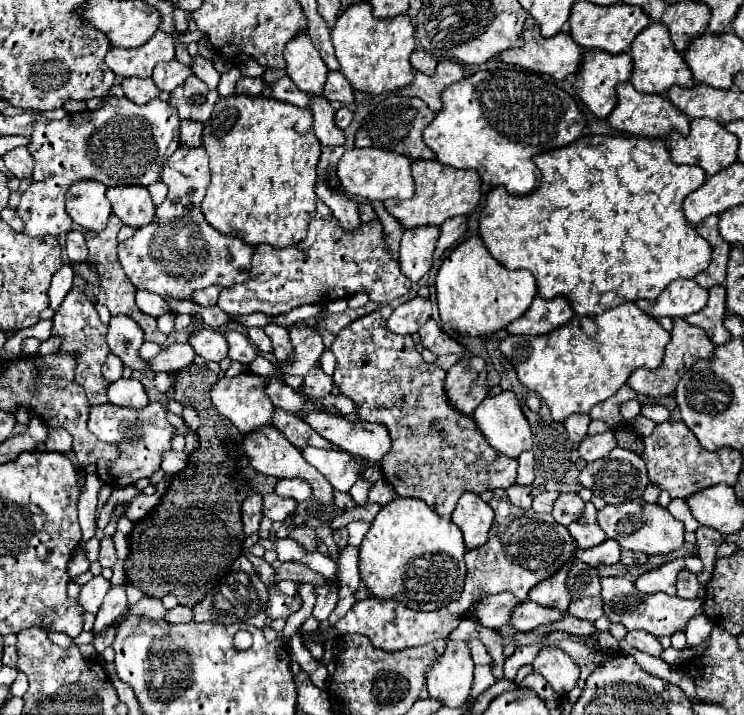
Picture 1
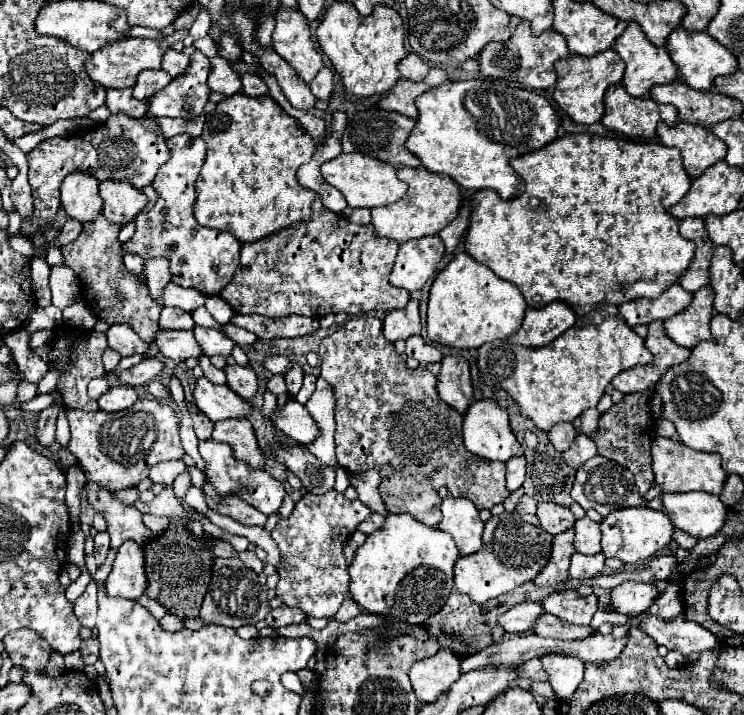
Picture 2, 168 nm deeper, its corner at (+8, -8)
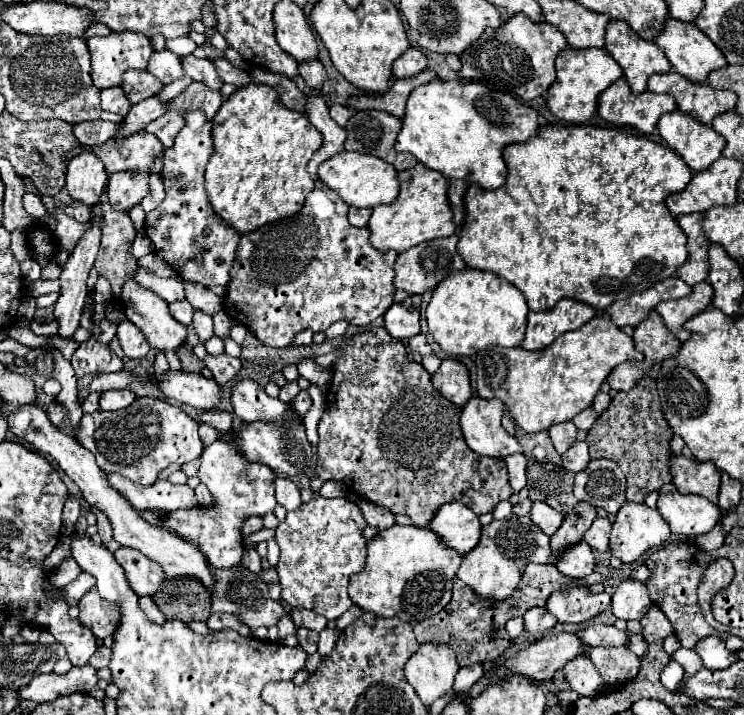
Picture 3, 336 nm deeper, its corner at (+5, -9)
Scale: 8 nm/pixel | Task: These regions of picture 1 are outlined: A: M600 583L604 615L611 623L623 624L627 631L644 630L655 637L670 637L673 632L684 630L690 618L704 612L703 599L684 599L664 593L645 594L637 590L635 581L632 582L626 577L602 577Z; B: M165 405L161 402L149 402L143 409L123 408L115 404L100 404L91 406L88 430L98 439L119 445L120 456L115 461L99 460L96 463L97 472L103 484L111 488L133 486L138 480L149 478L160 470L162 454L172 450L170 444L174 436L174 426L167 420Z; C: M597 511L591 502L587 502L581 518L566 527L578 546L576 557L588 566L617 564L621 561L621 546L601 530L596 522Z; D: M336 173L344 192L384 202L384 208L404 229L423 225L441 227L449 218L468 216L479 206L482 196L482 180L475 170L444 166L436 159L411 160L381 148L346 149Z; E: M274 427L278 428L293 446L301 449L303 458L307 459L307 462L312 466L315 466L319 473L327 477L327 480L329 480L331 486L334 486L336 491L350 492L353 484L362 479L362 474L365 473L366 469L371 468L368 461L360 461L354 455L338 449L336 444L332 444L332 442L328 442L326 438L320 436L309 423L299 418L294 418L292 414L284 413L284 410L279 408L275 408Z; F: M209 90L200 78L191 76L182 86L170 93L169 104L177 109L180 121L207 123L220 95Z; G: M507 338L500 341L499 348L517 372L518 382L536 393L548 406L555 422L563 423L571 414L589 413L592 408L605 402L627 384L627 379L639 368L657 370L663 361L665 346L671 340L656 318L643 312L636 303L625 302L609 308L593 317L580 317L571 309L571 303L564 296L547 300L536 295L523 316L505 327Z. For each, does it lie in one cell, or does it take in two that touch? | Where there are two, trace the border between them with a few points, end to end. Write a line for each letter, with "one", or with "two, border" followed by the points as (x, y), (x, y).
A: one
B: one
C: two, border (608, 539), (592, 547), (578, 549)
D: two, border (412, 160), (409, 164), (414, 183), (411, 196), (408, 198), (390, 197), (384, 203)
E: two, border (337, 449), (308, 446), (301, 450)
F: one
G: two, border (574, 314), (565, 323), (546, 333), (539, 335), (508, 335)

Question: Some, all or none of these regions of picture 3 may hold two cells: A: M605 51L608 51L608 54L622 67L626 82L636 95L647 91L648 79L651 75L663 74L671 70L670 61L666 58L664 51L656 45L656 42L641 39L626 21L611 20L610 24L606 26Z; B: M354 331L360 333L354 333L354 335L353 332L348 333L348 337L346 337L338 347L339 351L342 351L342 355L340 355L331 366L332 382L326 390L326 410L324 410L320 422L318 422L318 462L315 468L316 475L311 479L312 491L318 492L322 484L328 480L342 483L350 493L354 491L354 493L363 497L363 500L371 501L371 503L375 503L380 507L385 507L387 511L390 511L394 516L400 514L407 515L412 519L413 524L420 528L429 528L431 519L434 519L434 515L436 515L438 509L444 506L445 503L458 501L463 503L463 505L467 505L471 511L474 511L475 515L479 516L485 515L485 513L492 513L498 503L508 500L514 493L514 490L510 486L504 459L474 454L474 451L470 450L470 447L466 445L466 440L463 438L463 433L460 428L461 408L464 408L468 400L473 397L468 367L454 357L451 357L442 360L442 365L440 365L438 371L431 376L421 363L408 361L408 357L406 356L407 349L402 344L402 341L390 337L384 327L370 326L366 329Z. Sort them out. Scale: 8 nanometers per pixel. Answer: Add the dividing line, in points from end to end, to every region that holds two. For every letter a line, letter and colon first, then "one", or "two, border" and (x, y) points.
A: one
B: two, border (431, 376), (431, 384), (460, 408)

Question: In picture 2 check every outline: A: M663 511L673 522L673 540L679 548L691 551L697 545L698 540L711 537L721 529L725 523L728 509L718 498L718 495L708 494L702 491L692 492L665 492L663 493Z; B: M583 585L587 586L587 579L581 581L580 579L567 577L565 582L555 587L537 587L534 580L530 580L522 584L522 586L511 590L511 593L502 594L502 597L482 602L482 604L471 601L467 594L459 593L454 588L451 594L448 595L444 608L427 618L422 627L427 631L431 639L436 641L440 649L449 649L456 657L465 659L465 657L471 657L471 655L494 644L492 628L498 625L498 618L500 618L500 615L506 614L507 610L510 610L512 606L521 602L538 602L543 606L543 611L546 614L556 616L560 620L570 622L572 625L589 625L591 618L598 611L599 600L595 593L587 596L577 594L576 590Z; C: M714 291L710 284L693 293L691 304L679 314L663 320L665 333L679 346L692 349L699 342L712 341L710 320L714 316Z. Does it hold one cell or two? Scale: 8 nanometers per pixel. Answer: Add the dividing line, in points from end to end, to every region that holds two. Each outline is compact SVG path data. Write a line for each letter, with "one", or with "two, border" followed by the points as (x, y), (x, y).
A: two, border (674, 529), (682, 529), (698, 539)
B: two, border (575, 591), (573, 589), (554, 591), (539, 602)
C: one

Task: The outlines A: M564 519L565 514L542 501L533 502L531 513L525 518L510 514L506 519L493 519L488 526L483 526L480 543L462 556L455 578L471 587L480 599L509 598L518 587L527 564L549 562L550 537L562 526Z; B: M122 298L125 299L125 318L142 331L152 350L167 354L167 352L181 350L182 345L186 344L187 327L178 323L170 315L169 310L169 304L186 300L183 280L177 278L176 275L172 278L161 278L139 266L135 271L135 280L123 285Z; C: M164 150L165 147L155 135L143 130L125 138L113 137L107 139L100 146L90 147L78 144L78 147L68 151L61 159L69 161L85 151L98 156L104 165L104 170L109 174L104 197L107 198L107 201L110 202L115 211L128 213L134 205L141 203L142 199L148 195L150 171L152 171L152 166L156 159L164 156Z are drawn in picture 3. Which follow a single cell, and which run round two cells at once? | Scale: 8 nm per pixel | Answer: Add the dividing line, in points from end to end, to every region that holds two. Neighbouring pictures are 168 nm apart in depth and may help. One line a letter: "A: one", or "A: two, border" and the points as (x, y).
A: two, border (529, 515), (529, 518), (549, 537)
B: two, border (135, 281), (151, 290), (168, 304)
C: two, border (109, 174), (119, 170), (132, 170), (148, 174)

